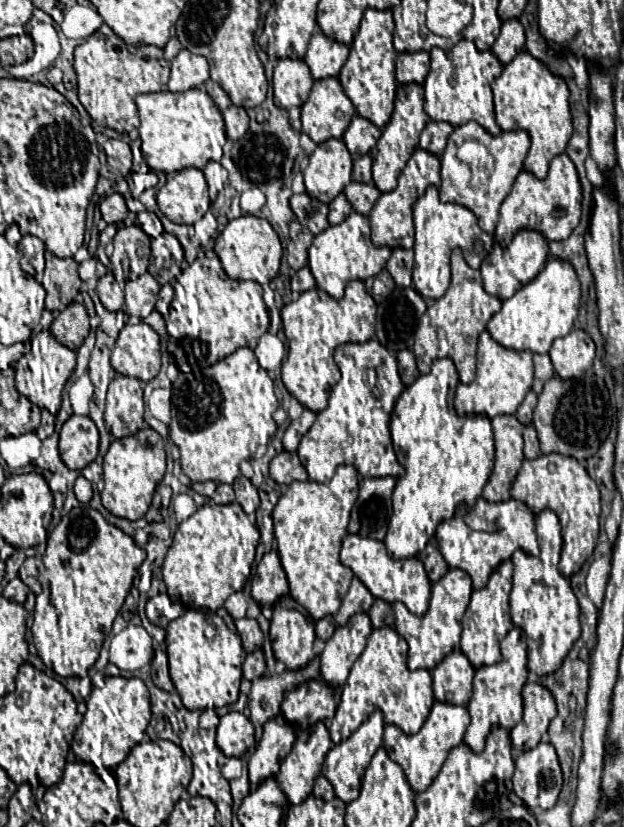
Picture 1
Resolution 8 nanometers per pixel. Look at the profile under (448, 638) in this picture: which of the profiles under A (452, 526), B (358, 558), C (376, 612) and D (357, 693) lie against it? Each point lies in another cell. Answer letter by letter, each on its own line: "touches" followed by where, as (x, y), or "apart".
A: touches (466, 574)
B: touches (410, 610)
C: touches (394, 615)
D: touches (407, 653)

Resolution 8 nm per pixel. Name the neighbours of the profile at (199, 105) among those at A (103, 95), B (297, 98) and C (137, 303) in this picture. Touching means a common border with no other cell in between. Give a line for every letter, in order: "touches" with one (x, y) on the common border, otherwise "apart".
A: touches (136, 103)
B: apart
C: apart

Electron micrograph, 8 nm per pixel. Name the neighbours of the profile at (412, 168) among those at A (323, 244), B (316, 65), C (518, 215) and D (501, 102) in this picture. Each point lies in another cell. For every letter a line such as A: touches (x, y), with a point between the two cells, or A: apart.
A: touches (370, 237)
B: apart
C: apart
D: apart

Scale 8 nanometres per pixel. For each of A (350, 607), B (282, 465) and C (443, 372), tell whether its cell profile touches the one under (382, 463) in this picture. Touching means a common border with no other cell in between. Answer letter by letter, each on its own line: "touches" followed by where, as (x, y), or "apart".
A: apart
B: touches (302, 465)
C: touches (391, 438)

